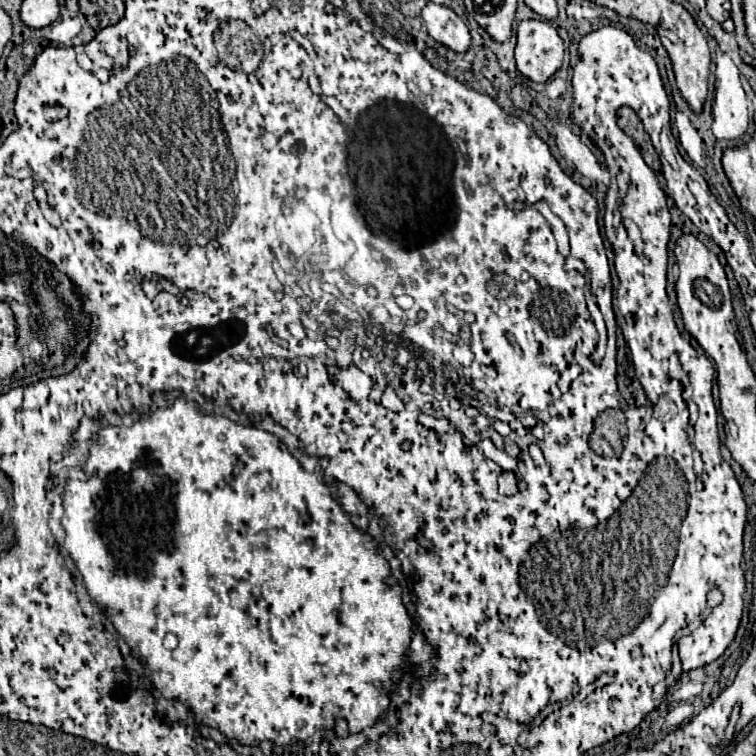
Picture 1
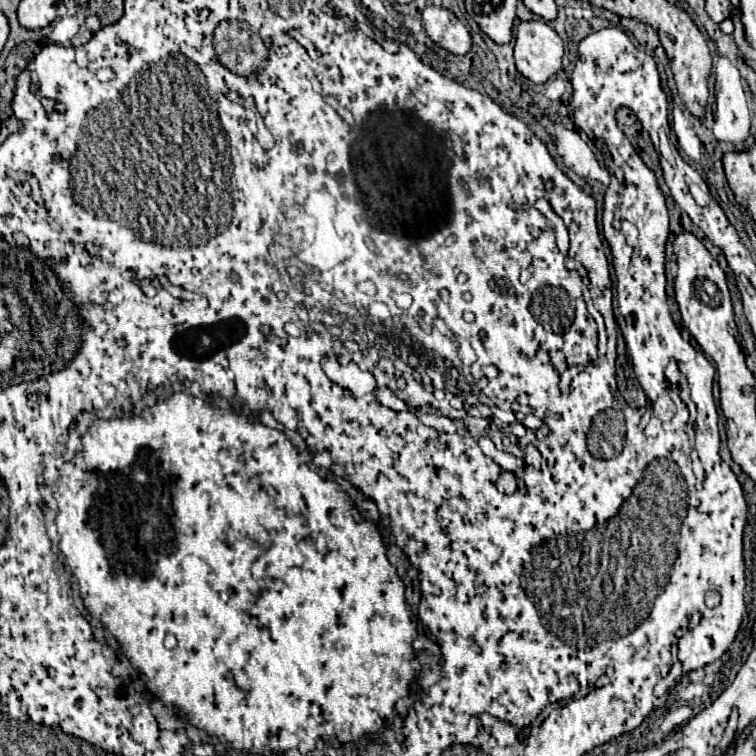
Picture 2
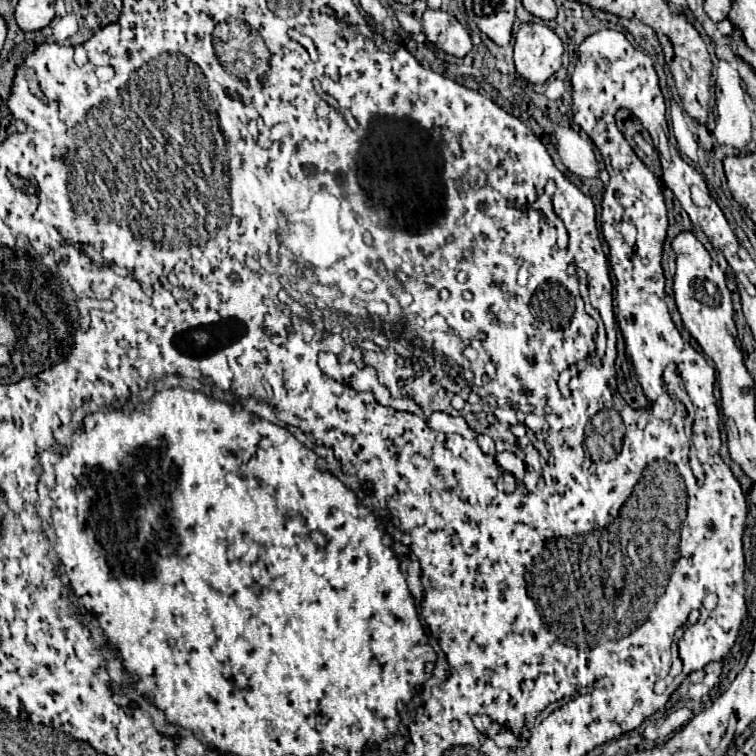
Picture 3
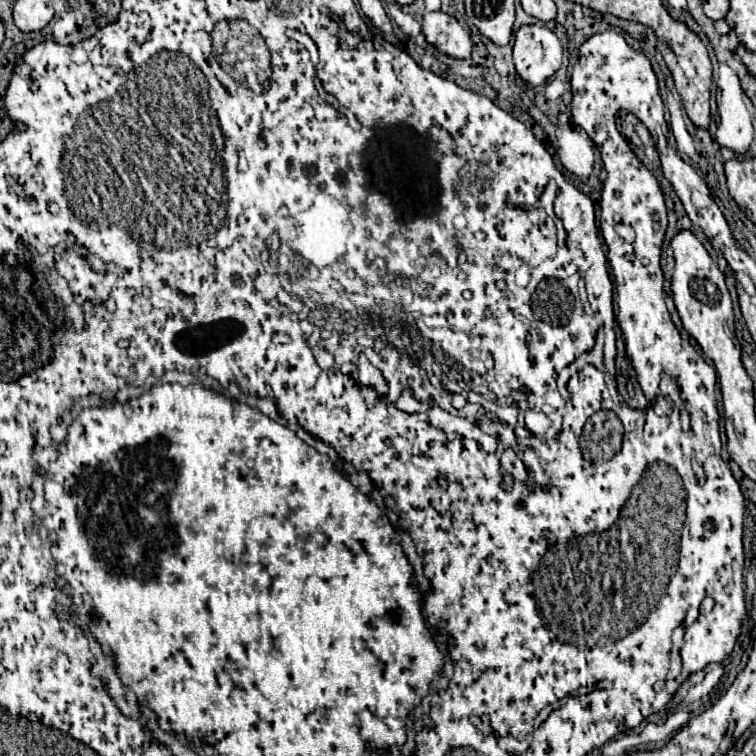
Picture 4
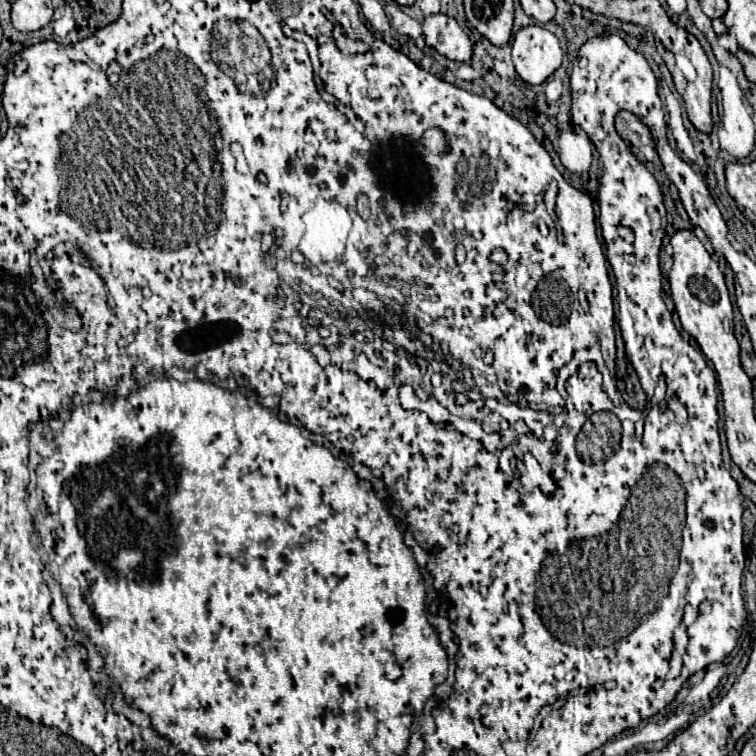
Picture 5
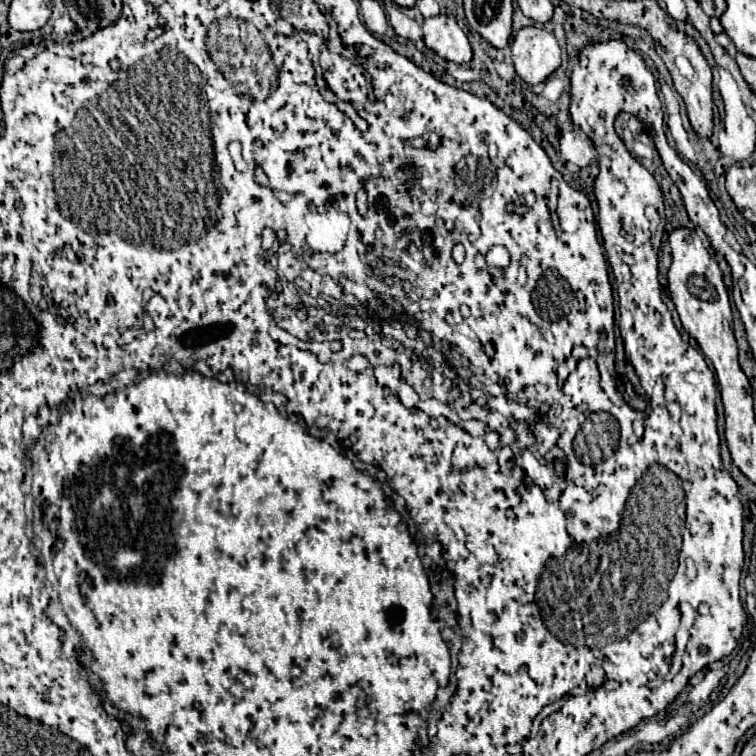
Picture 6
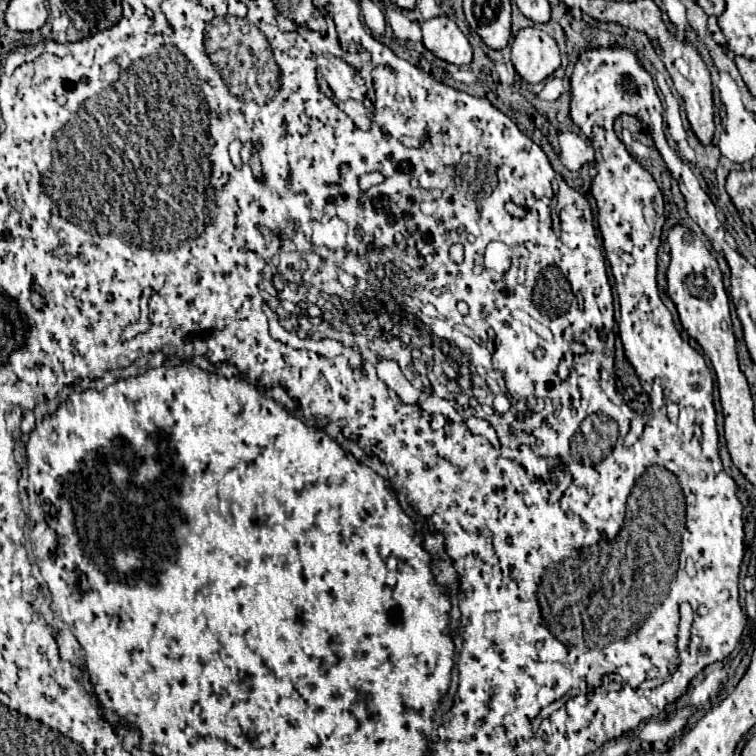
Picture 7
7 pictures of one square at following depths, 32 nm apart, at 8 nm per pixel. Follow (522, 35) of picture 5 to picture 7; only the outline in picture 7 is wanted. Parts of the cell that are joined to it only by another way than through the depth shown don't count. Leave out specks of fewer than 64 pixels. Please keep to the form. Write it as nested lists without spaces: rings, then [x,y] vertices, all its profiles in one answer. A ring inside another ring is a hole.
[[[524,28],[512,42],[512,64],[522,80],[536,84],[560,66],[560,50],[540,28]]]

